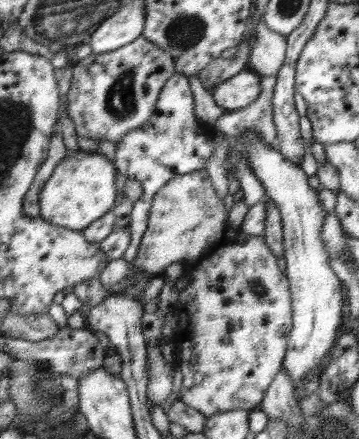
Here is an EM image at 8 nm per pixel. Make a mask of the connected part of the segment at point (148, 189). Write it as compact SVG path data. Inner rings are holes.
M176 73L167 81L163 93L156 104L156 113L148 119L142 128L134 129L115 145L115 168L127 180L136 180L143 188L142 196L133 203L131 212L130 244L124 252L123 261L129 264L130 286L124 287L120 293L140 302L146 285L158 274L146 272L135 264L138 260L139 248L142 246L144 232L150 227L153 200L164 184L178 176L200 171L206 168L208 159L213 154L212 138L217 135L215 127L201 123L194 114L194 97L188 78Z

